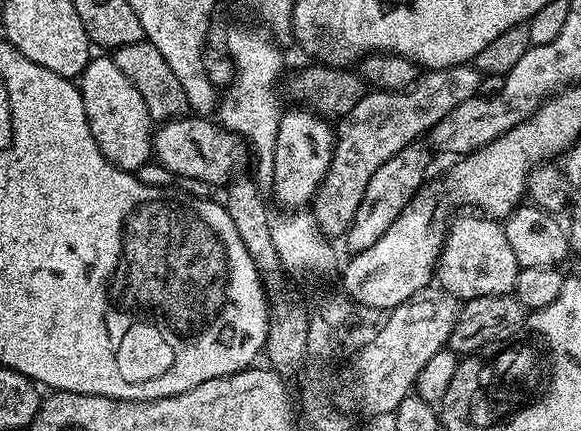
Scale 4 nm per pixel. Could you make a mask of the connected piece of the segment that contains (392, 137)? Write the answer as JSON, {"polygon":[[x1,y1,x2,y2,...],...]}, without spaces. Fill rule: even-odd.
{"polygon":[[472,64,449,66,419,73,418,79,403,90,367,92,360,104,337,123,334,155,320,188,314,193,312,213,321,233,328,238,343,237,360,208,372,172,376,172,384,160,392,160,400,148,419,141,433,126,440,124,456,104,479,97,483,77]]}

